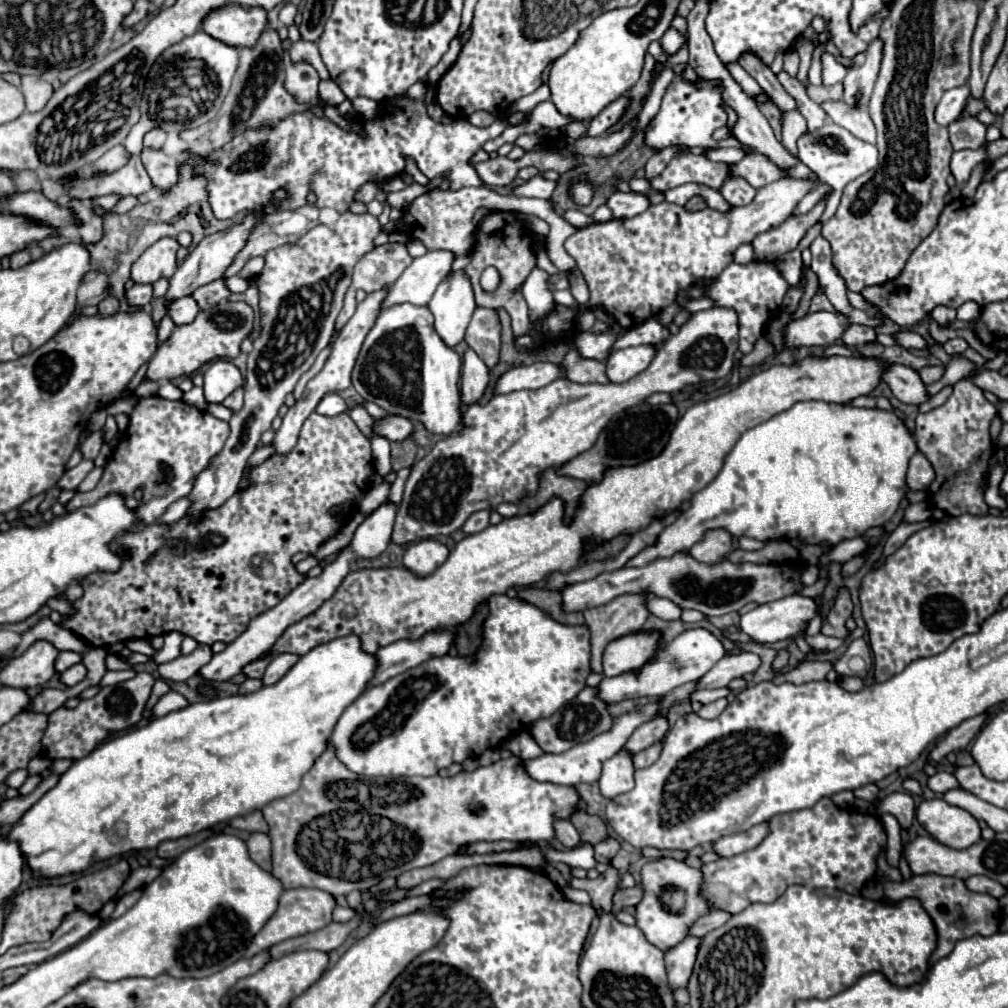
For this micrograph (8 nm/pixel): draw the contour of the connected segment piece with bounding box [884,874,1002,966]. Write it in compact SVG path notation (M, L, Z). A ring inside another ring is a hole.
M920 874L912 876L908 882L892 882L884 880L884 896L898 902L906 898L916 898L932 918L936 932L938 932L938 946L930 956L930 966L932 962L938 962L940 958L946 958L952 952L952 946L960 938L970 938L972 934L996 934L1000 926L1000 908L998 900L988 896L988 894L978 894L972 892L964 886L960 878L946 878L938 874Z

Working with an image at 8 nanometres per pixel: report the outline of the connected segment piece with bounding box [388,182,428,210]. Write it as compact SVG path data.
M410 184L406 190L400 190L400 192L390 192L388 194L388 204L390 206L396 206L396 208L406 208L408 206L408 202L414 202L420 194L424 194L428 188L424 188L424 186L420 186L420 184Z

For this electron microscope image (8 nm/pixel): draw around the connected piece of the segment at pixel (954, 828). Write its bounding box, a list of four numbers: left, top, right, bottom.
[916,798,980,850]

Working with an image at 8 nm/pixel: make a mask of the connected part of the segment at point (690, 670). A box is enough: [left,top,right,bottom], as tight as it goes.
[598,628,726,704]

